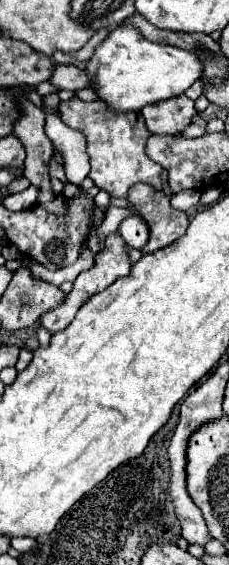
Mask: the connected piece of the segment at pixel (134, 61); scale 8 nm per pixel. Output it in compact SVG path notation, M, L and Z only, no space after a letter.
M125 24L115 28L105 42L95 48L93 58L87 62L87 74L91 78L91 86L109 108L115 112L139 112L147 104L183 94L201 78L203 64L197 54L175 46L153 44L145 40L135 26Z

